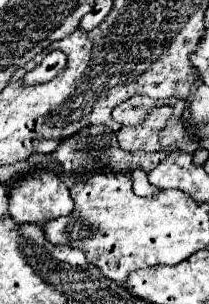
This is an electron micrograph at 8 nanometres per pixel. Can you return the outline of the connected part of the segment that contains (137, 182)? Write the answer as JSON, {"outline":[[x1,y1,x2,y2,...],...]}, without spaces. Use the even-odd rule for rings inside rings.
{"outline":[[133,171,131,177,133,177,135,195,139,195,139,197,157,197,161,193,159,187,155,187,155,185,151,185,147,181,147,173,145,171]]}

